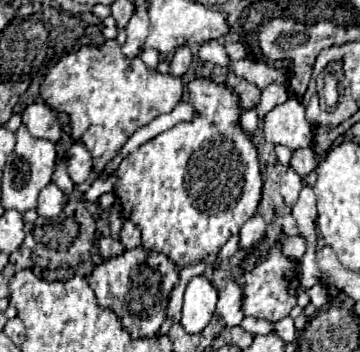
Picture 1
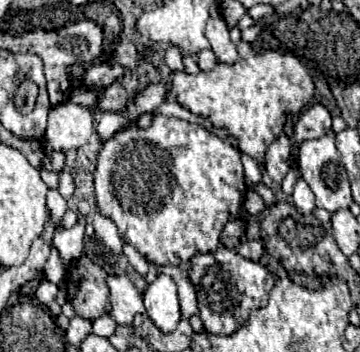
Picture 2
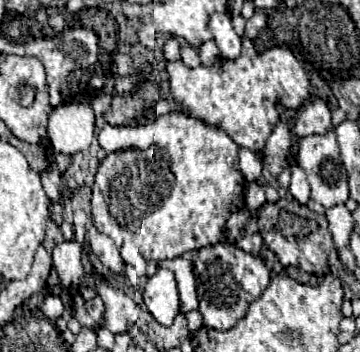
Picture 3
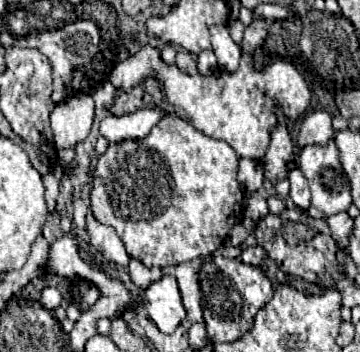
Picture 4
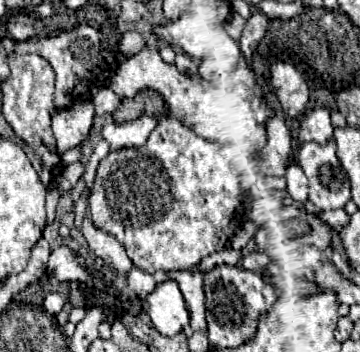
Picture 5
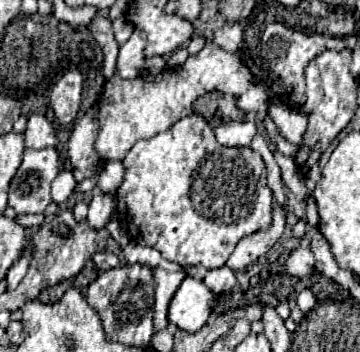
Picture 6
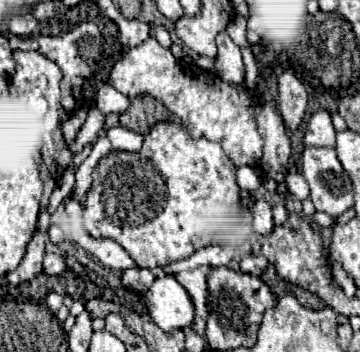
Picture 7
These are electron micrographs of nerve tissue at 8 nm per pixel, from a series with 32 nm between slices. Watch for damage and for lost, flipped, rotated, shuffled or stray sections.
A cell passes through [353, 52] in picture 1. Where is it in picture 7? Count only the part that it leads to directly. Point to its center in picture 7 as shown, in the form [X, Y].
[36, 88]

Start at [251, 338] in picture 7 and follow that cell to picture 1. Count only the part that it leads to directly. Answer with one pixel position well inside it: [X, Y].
[137, 290]

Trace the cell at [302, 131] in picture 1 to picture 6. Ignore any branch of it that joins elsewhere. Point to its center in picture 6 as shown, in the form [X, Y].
[290, 124]

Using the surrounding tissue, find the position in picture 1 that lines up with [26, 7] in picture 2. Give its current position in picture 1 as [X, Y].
[335, 2]

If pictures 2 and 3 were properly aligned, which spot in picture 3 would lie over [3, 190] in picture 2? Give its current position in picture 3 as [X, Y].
[2, 195]

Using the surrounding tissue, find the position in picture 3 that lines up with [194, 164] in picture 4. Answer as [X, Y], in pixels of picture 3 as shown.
[194, 157]

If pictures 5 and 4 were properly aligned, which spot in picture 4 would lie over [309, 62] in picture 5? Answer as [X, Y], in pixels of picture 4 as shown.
[310, 66]

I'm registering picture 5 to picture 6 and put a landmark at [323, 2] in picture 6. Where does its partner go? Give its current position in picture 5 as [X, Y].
[37, 6]

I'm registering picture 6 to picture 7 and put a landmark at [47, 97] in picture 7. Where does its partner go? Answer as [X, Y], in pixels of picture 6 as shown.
[317, 97]

